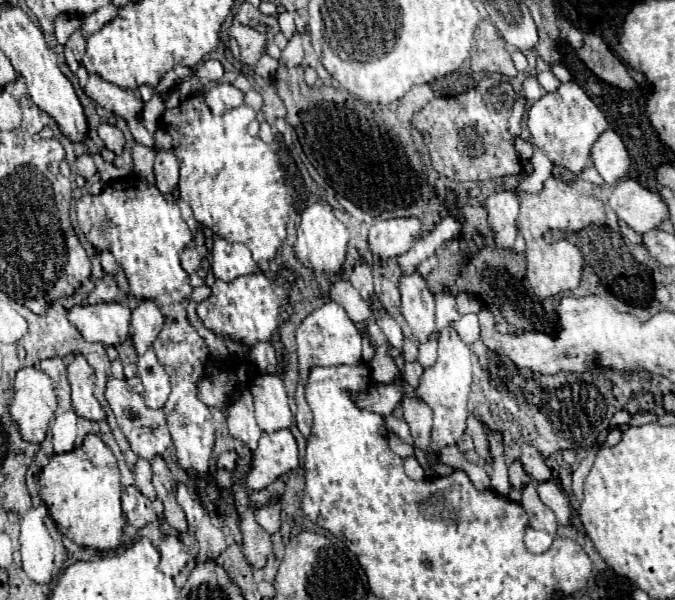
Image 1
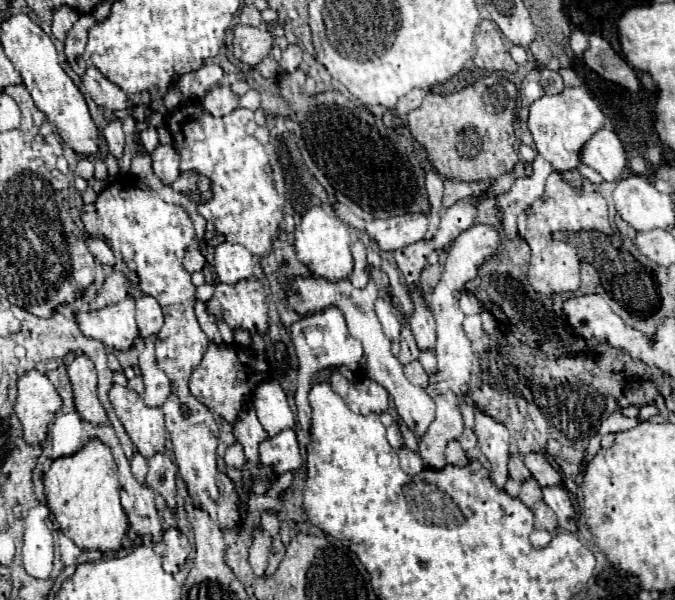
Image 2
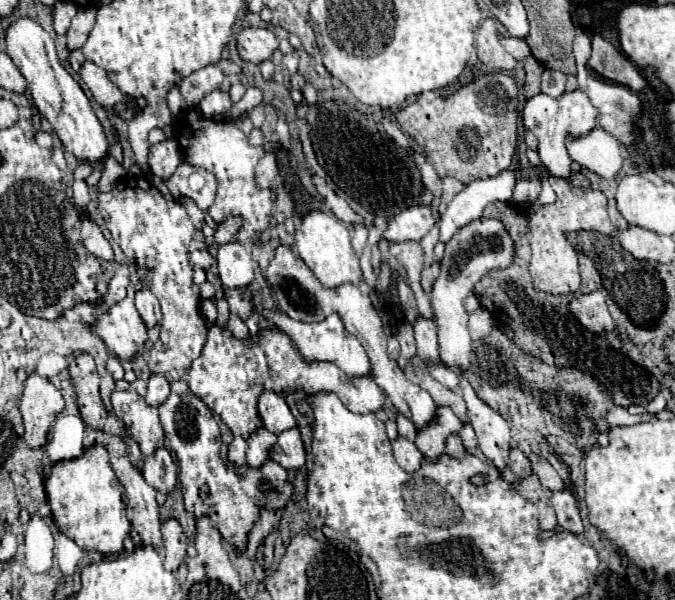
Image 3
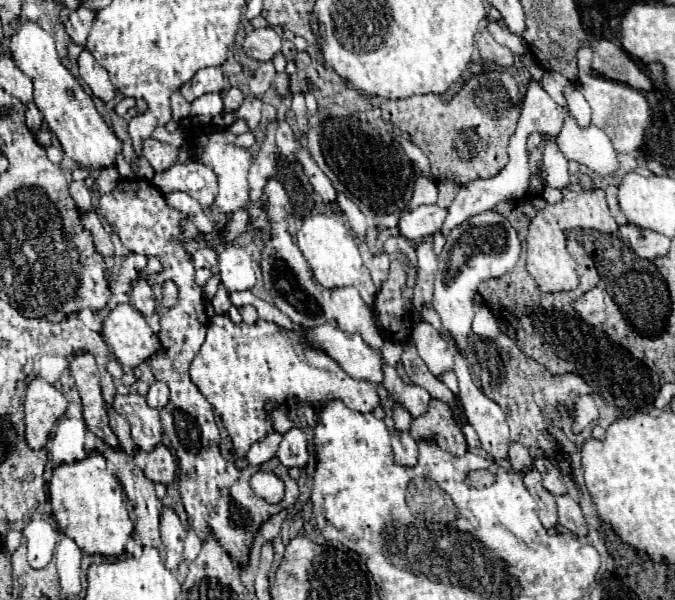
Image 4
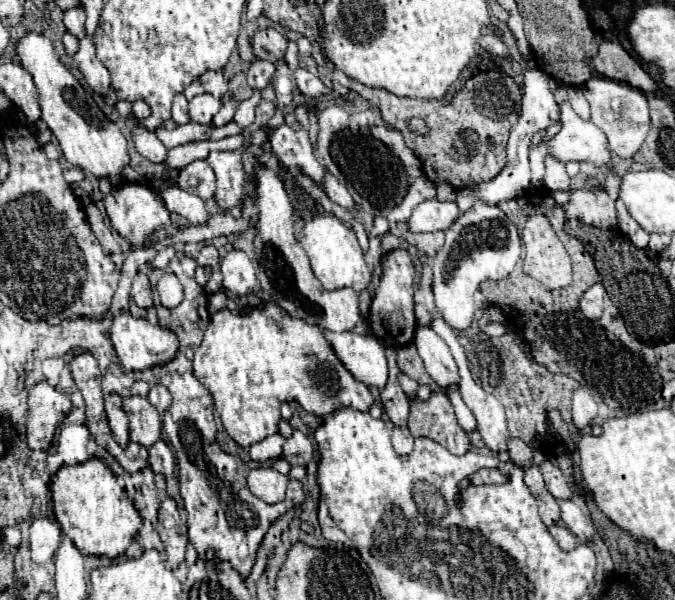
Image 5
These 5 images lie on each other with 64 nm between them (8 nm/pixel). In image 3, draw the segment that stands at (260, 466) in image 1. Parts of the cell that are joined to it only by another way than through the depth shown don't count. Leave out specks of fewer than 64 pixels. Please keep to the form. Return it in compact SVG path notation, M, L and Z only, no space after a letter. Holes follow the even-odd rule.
M290 428L278 434L278 442L270 452L270 458L276 460L286 470L302 468L306 464L306 452L304 452L304 444L298 428Z

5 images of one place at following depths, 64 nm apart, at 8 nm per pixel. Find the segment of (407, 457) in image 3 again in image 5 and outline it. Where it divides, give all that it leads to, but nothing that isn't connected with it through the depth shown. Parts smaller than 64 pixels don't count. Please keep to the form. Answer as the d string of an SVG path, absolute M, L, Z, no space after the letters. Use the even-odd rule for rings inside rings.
M396 426L394 428L394 436L392 436L392 444L394 444L394 450L398 454L410 454L412 446L414 446L414 438L412 438L412 434L410 434L408 428Z

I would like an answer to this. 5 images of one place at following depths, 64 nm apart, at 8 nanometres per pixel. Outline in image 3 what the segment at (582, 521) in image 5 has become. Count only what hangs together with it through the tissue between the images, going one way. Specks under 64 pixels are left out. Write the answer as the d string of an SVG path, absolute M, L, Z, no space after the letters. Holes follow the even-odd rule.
M560 490L560 492L552 492L550 494L550 502L556 510L558 516L558 526L562 526L564 530L572 532L572 534L582 534L584 526L582 526L582 516L576 504L576 498L570 490Z

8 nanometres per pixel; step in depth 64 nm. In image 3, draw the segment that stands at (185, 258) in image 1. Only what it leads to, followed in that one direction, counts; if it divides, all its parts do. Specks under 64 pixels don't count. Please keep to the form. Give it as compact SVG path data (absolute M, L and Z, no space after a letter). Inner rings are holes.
M196 250L190 254L190 264L194 270L200 270L200 268L208 270L212 266L212 262L214 262L214 258L210 256L208 250Z

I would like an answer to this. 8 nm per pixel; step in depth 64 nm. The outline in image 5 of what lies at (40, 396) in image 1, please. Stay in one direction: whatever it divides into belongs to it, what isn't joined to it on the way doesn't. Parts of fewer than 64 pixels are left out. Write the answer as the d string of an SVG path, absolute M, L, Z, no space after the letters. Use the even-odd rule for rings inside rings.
M48 382L36 384L28 394L26 436L32 450L48 450L58 424L70 414L72 402Z

